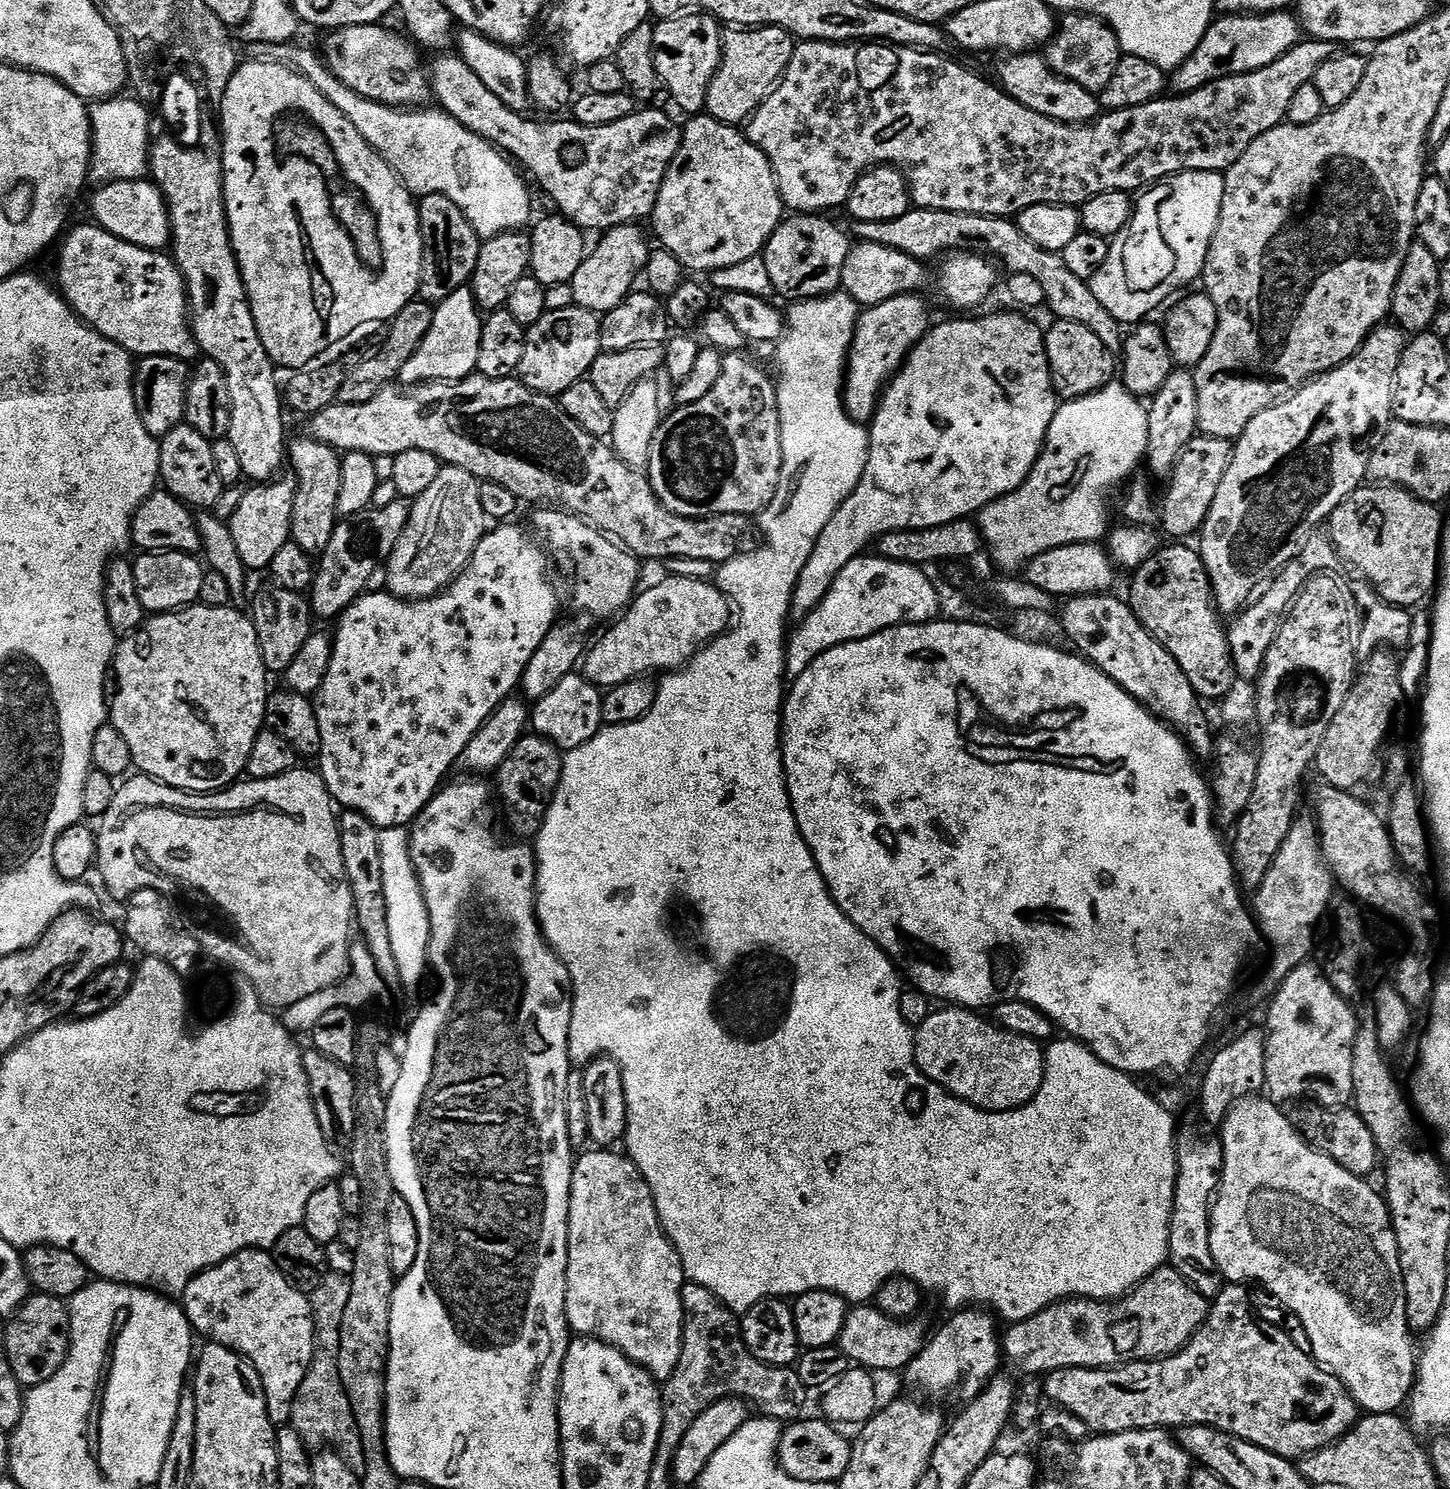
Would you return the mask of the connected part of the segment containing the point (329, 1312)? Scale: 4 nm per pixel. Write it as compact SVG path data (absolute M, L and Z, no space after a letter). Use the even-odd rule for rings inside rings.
M329 1274L310 1293L312 1317L316 1323L317 1349L312 1355L306 1378L302 1378L296 1391L290 1426L304 1439L304 1444L310 1450L335 1450L347 1460L351 1468L360 1470L364 1466L362 1438L352 1417L350 1398L344 1389L342 1374L338 1370L342 1317L350 1303L351 1285L349 1277Z

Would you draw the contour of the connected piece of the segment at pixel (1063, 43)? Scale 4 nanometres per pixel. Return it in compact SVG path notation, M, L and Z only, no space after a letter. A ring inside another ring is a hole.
M1084 12L1065 15L1059 21L1056 35L1046 45L1046 59L1054 72L1097 94L1106 90L1114 70L1118 70L1121 55L1118 38L1108 23Z

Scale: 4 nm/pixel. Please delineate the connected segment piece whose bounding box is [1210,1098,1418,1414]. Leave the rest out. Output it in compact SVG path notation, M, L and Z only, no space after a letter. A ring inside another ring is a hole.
M1267 1098L1238 1101L1228 1111L1228 1116L1219 1132L1220 1146L1224 1149L1224 1169L1220 1175L1219 1193L1210 1209L1212 1218L1210 1254L1214 1254L1214 1262L1218 1262L1218 1270L1224 1275L1225 1281L1247 1285L1248 1280L1253 1280L1254 1283L1261 1284L1266 1291L1273 1292L1300 1319L1300 1324L1304 1327L1309 1342L1312 1343L1312 1348L1310 1347L1312 1359L1341 1380L1348 1393L1354 1398L1357 1409L1368 1414L1396 1412L1403 1409L1412 1395L1418 1375L1418 1348L1412 1345L1414 1333L1408 1324L1406 1290L1402 1278L1402 1266L1398 1258L1398 1242L1392 1229L1387 1199L1377 1189L1376 1193L1368 1185L1369 1181L1365 1177L1350 1174L1350 1170L1342 1170L1342 1166L1338 1166L1334 1158L1322 1154L1311 1144L1306 1143L1300 1131L1293 1126L1289 1113L1281 1105L1273 1104Z

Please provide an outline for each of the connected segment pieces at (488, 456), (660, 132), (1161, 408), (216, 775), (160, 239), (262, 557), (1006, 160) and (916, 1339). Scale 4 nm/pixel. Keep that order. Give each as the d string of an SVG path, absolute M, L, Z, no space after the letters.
M473 374L467 376L464 380L429 382L411 386L389 386L381 390L374 398L370 398L370 402L362 402L362 406L346 406L339 402L326 406L326 410L317 412L315 416L311 417L310 424L312 424L311 439L336 449L337 453L340 454L365 452L366 455L373 458L381 458L380 456L395 458L406 450L426 450L426 454L434 454L445 465L461 468L470 474L474 474L477 480L481 482L489 480L490 482L498 482L502 486L506 486L506 490L510 490L510 494L514 494L517 501L524 502L524 500L529 500L532 504L540 504L545 500L548 503L545 505L551 506L553 509L563 510L573 516L587 520L589 524L599 528L601 532L615 538L633 556L644 562L647 562L647 560L668 559L705 560L706 563L712 564L711 566L719 566L727 562L727 560L733 560L741 549L747 545L744 543L748 540L749 517L739 516L738 514L718 514L717 516L706 516L703 518L676 516L660 504L660 500L656 497L656 492L653 490L647 475L641 474L635 468L629 468L628 464L622 462L618 458L618 454L612 451L611 447L601 437L586 434L586 430L582 430L578 426L578 422L574 422L574 418L570 418L570 414L566 414L566 410L562 410L559 399L546 394L538 394L534 390L527 388L525 384L520 383L519 379L516 378L491 380L485 376Z
M440 54L435 59L437 60L430 64L430 79L432 81L432 93L435 103L440 103L437 105L447 112L449 116L453 116L459 124L466 126L466 130L478 134L490 144L495 144L501 153L511 157L521 169L528 168L529 173L527 172L527 175L533 181L535 181L534 179L540 180L541 186L548 191L549 198L560 207L557 208L559 215L572 220L578 227L585 230L591 230L591 228L607 230L623 224L636 224L637 222L643 222L642 220L647 221L651 217L654 206L658 202L658 190L662 190L662 182L666 178L666 170L670 166L670 162L674 162L674 154L678 154L680 149L680 134L682 131L679 123L676 125L666 113L659 112L659 107L641 107L634 114L630 114L630 118L622 118L618 122L610 122L610 126L586 126L578 123L574 118L568 118L568 120L560 120L564 118L544 119L548 121L531 120L531 115L510 110L510 106L506 106L506 102L502 102L502 98L498 98L498 94L494 94L487 88L486 82L482 82L482 78L478 78L478 74L474 74L474 70L470 70L470 66L466 66L466 62L459 54Z
M1173 370L1170 378L1162 382L1162 390L1151 397L1148 409L1148 454L1146 468L1149 468L1161 482L1167 481L1176 469L1180 456L1188 444L1196 439L1198 422L1198 390L1196 378L1191 371Z
M199 602L187 608L179 608L176 612L149 615L142 628L123 637L117 643L114 657L114 680L115 676L116 697L111 697L110 700L110 723L118 730L118 734L122 734L122 738L126 738L126 746L130 746L133 765L143 775L159 780L160 783L171 788L181 788L184 792L197 794L221 791L237 783L245 775L250 750L254 750L254 742L265 727L264 715L270 695L270 687L268 688L270 673L262 662L262 650L258 642L256 628L252 625L251 615L245 614L243 616L238 609L231 608L231 606L215 608Z
M151 179L119 180L101 184L92 196L91 219L110 234L122 238L139 248L164 250L172 239L172 223L168 217L168 204L160 188Z
M273 478L248 488L246 498L234 510L234 518L228 521L230 534L234 534L234 547L242 558L245 569L267 569L274 554L282 550L292 539L292 519L294 518L294 498L296 497L295 479L280 480Z
M1301 39L1278 62L1270 62L1270 66L1262 66L1262 70L1254 70L1237 76L1227 76L1221 80L1210 82L1193 92L1168 94L1154 102L1146 102L1146 106L1134 106L1117 112L1105 111L1091 124L1063 124L1057 120L1046 118L1034 110L1018 103L1003 88L991 79L983 80L976 72L947 60L944 54L925 52L918 48L897 48L883 42L853 42L850 44L830 44L826 40L805 40L797 43L794 54L790 58L790 66L776 89L762 102L762 106L752 115L746 124L746 135L754 146L758 146L766 154L770 166L776 175L780 197L785 209L796 214L828 214L831 208L843 209L850 198L850 190L858 182L863 172L870 168L879 168L881 164L890 164L899 168L908 180L908 189L912 192L912 203L917 208L926 210L950 210L966 214L982 214L983 216L1007 216L1015 218L1022 210L1039 204L1085 204L1103 192L1118 190L1129 194L1139 193L1149 186L1175 176L1177 172L1224 172L1231 164L1238 162L1246 150L1250 150L1250 142L1258 138L1266 130L1274 130L1285 123L1290 101L1294 98L1294 90L1298 86L1313 83L1318 74L1318 66L1326 62L1334 54L1333 45L1325 40Z
M856 1306L851 1309L842 1326L838 1347L848 1355L853 1365L867 1370L896 1372L907 1368L909 1362L923 1350L926 1343L924 1328L912 1320L895 1320L882 1314L875 1306Z

